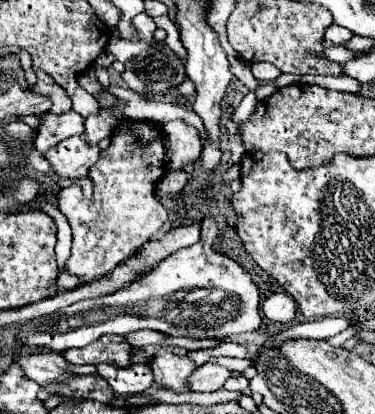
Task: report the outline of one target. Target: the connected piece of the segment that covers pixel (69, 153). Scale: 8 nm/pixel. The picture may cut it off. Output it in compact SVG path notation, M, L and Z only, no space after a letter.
M78 135L58 143L54 149L50 149L46 159L62 177L86 177L90 167L100 159L100 149L96 145L86 145L86 135Z

